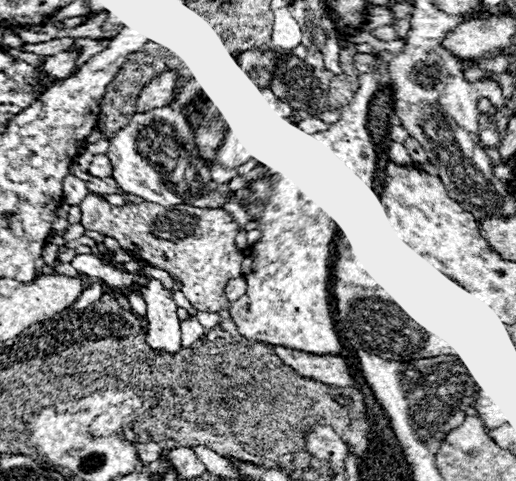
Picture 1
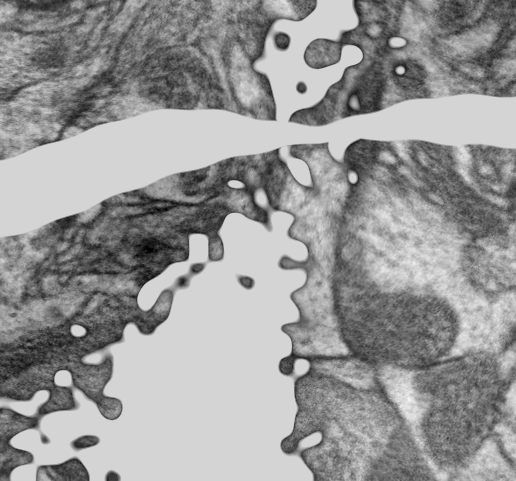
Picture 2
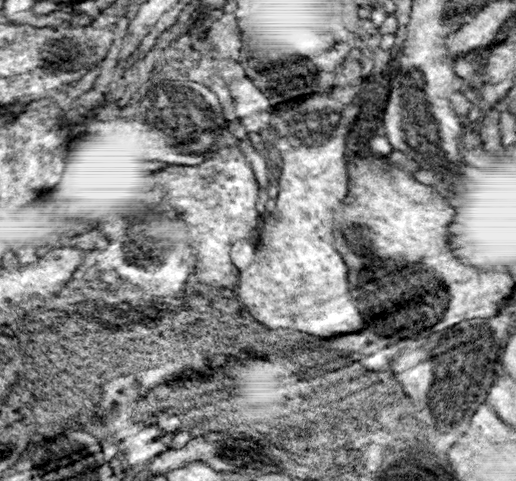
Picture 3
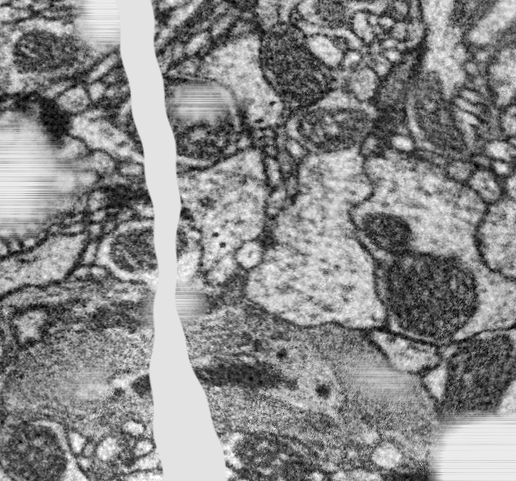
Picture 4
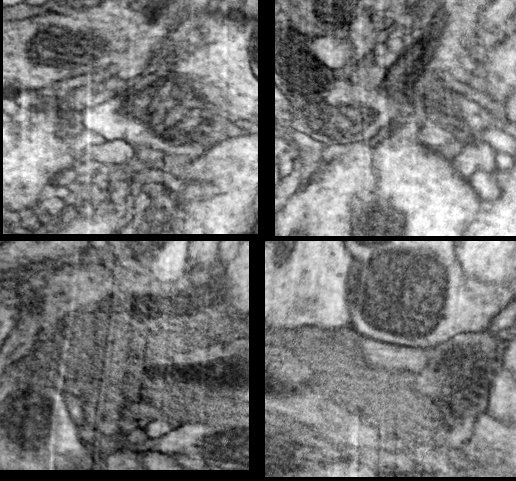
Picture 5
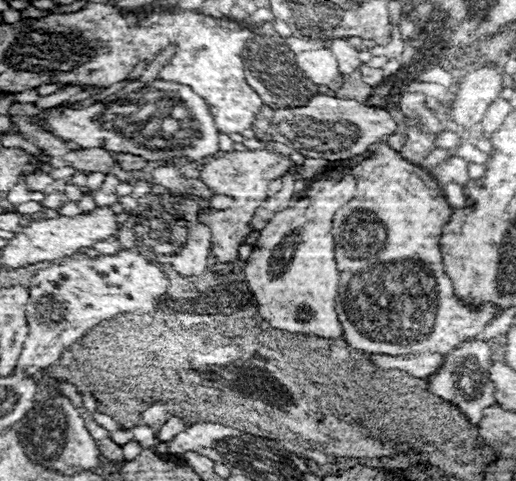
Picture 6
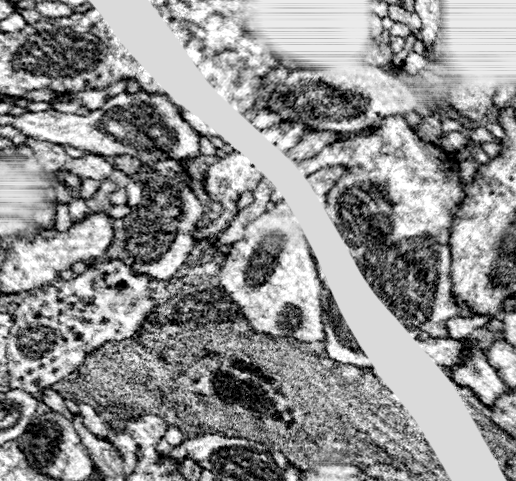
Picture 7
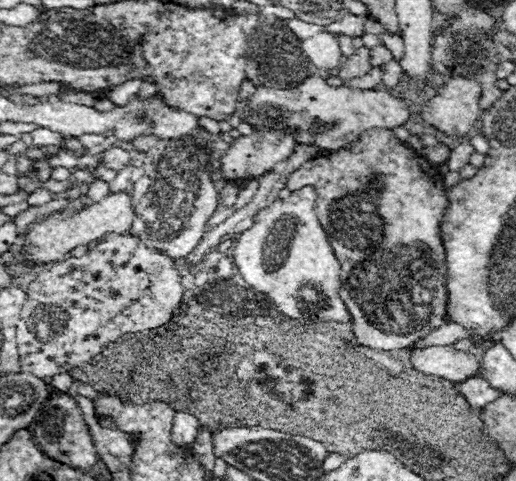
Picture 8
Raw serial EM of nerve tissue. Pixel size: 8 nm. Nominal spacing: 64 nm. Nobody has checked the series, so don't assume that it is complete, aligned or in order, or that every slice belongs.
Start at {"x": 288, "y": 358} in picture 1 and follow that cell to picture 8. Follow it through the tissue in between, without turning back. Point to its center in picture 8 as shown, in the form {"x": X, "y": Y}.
{"x": 445, "y": 362}

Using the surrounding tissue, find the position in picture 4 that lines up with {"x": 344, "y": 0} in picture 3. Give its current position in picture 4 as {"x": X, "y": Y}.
{"x": 356, "y": 6}

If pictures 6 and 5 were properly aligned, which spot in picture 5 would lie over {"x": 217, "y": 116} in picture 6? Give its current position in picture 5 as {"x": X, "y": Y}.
{"x": 223, "y": 104}

